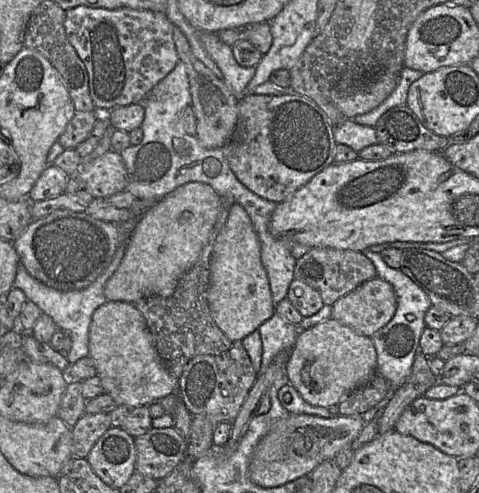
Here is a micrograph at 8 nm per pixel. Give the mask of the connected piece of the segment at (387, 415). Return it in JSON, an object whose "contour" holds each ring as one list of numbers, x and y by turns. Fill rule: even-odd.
{"contour":[[418,347,411,375,401,387,394,391,378,420,379,434,394,430,404,409,415,399,424,396,427,390,439,382,438,377,430,369,430,358,424,355]]}

